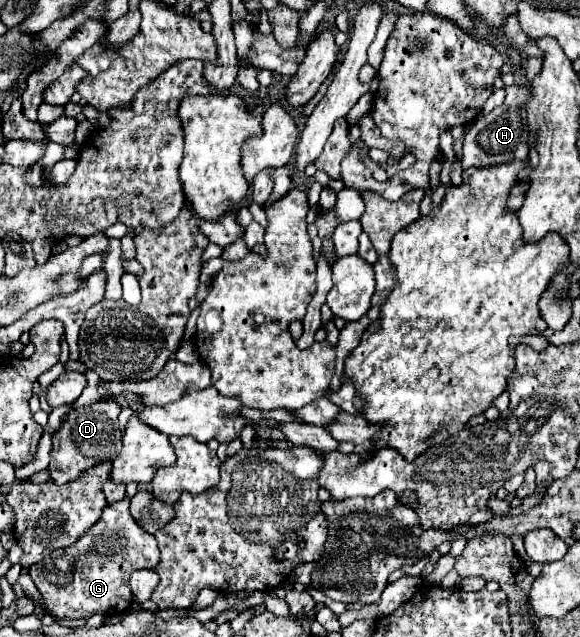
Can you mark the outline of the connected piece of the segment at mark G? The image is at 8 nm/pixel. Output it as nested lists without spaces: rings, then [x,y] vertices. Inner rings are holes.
[[[129,498],[109,504],[101,522],[65,550],[53,550],[47,558],[29,568],[29,576],[45,598],[55,618],[89,618],[93,614],[115,616],[133,606],[129,576],[137,568],[157,566],[159,548],[155,536],[147,534],[129,514]]]

